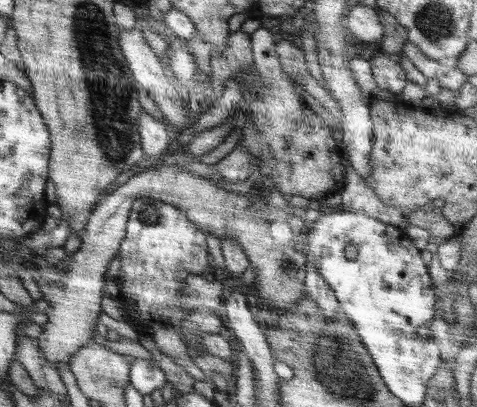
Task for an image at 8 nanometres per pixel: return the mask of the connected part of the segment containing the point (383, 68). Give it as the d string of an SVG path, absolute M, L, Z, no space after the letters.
M381 53L380 56L373 56L370 60L375 84L385 90L399 94L407 84L405 70L399 63L394 61L392 56Z

